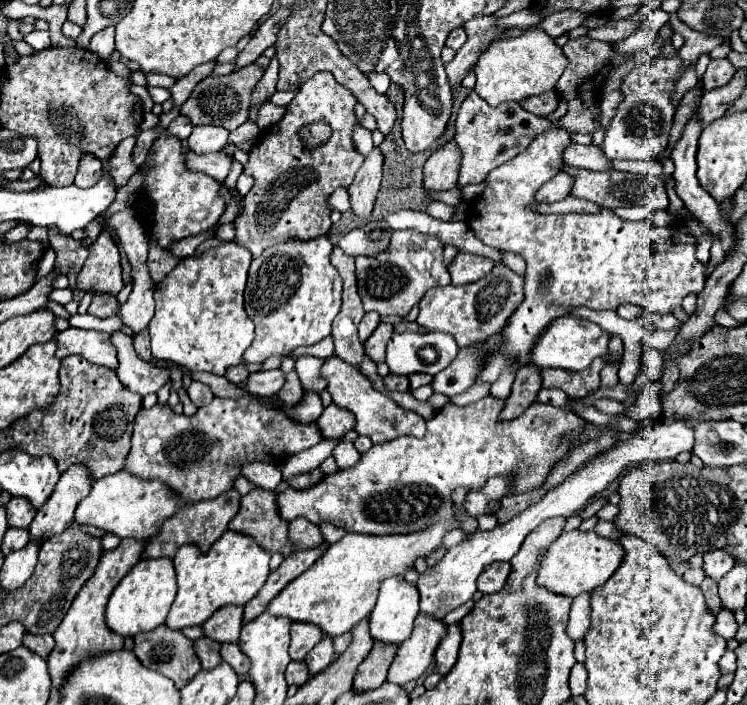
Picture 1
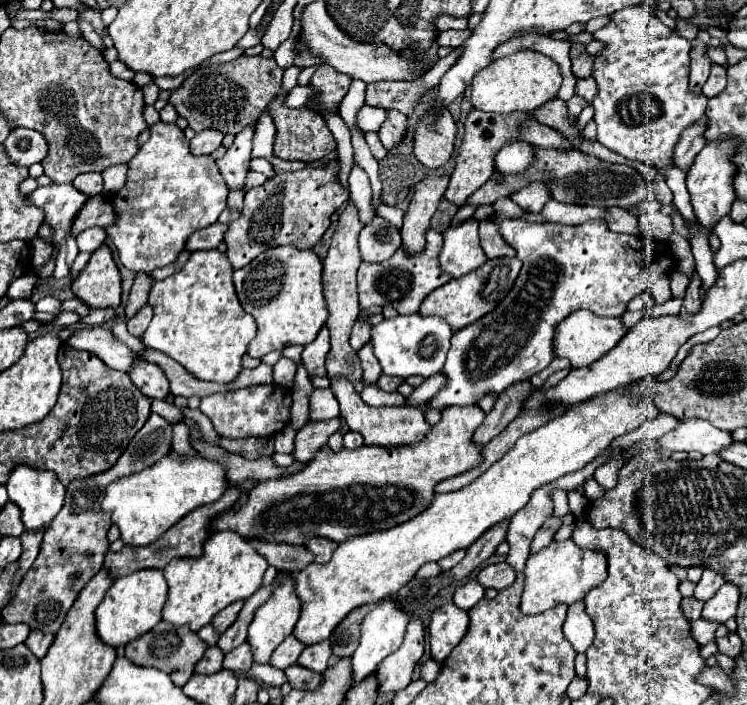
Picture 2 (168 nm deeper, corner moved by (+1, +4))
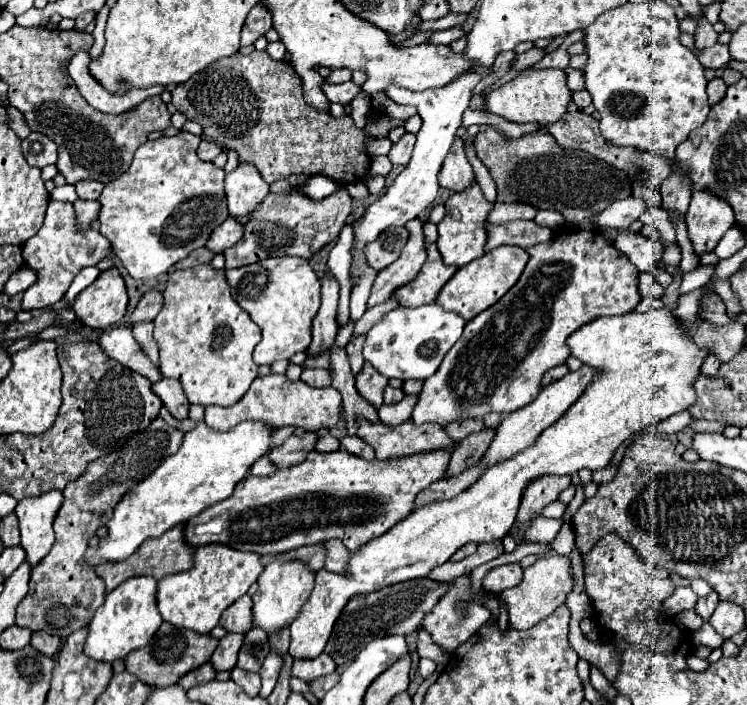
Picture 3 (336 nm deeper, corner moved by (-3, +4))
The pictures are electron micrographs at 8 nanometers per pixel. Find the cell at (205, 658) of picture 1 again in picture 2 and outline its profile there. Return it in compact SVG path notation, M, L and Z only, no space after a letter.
M209 646L203 654L203 658L197 662L195 672L197 674L215 674L223 668L221 662L223 662L223 652L219 650L219 646Z

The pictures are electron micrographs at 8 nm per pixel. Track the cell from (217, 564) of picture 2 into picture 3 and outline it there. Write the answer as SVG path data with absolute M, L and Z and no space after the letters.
M223 544L199 546L193 554L193 566L187 572L171 574L157 584L157 608L165 622L183 626L199 634L209 634L219 624L221 612L241 598L263 572L261 558L255 552L239 552Z

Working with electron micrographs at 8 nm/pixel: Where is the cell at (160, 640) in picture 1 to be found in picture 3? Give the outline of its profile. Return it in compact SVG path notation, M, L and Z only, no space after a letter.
M163 622L161 628L155 632L155 636L151 638L151 642L145 648L133 650L125 658L125 666L131 674L135 674L145 684L165 688L165 686L177 684L181 676L185 676L187 672L205 664L211 658L211 654L215 652L217 644L219 644L219 640L209 636L209 634L197 634L193 630L177 628L177 626L171 626L171 624Z

